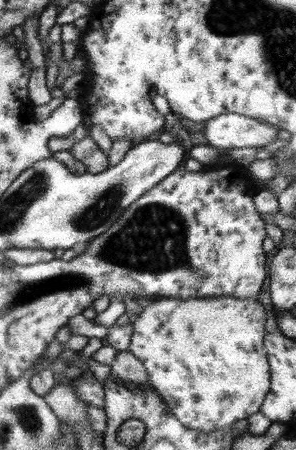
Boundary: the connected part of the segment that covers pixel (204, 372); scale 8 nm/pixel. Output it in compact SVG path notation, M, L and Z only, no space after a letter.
M203 297L202 299L153 299L147 307L139 313L139 317L133 323L133 335L131 345L127 351L133 353L136 359L144 366L149 383L163 397L169 410L185 427L195 429L203 434L226 428L235 422L246 419L260 411L265 395L270 390L271 379L268 367L267 353L264 347L264 336L266 335L265 324L267 323L266 312L260 300L238 299L237 297Z

